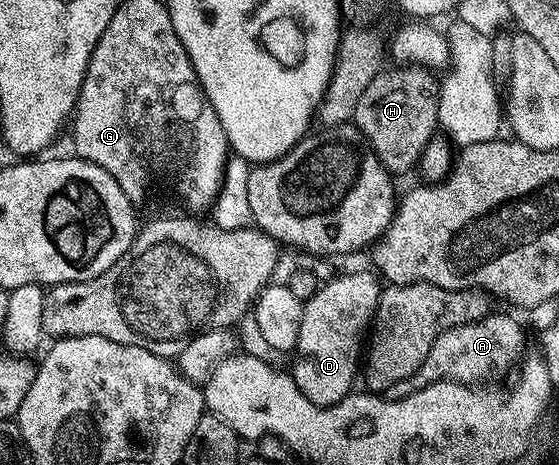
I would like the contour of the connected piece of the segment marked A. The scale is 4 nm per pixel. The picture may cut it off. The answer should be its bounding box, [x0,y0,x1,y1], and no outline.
[385,314,524,400]

